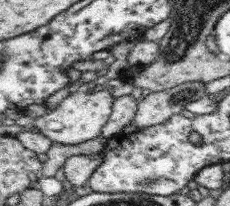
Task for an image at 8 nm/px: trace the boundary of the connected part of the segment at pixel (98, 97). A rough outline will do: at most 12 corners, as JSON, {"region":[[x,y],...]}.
{"region":[[78,86],[34,127],[54,144],[103,136],[116,99]]}

